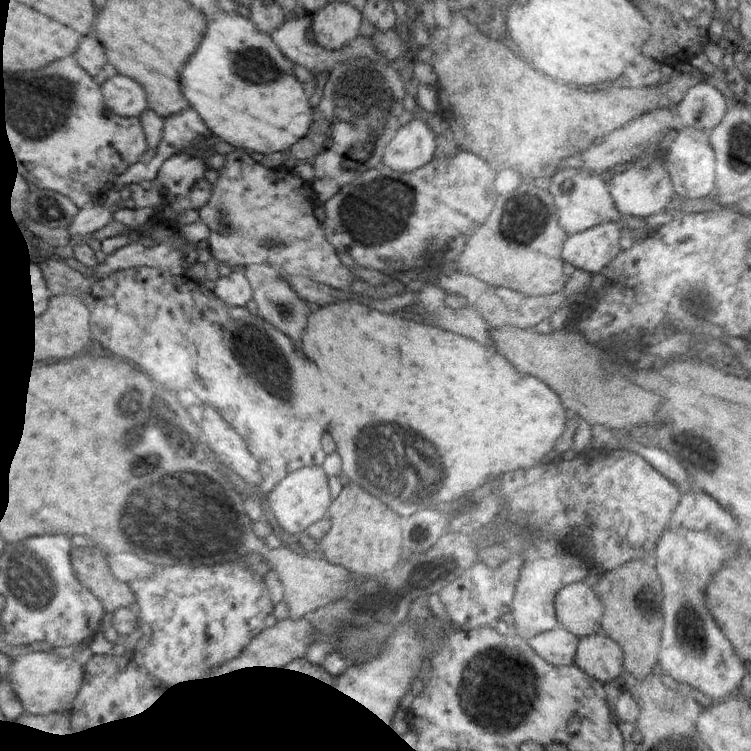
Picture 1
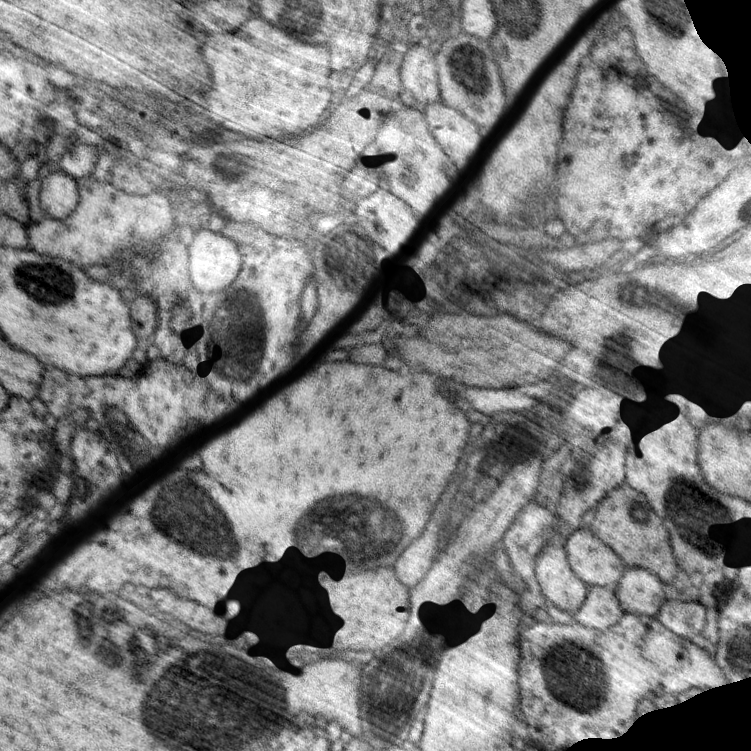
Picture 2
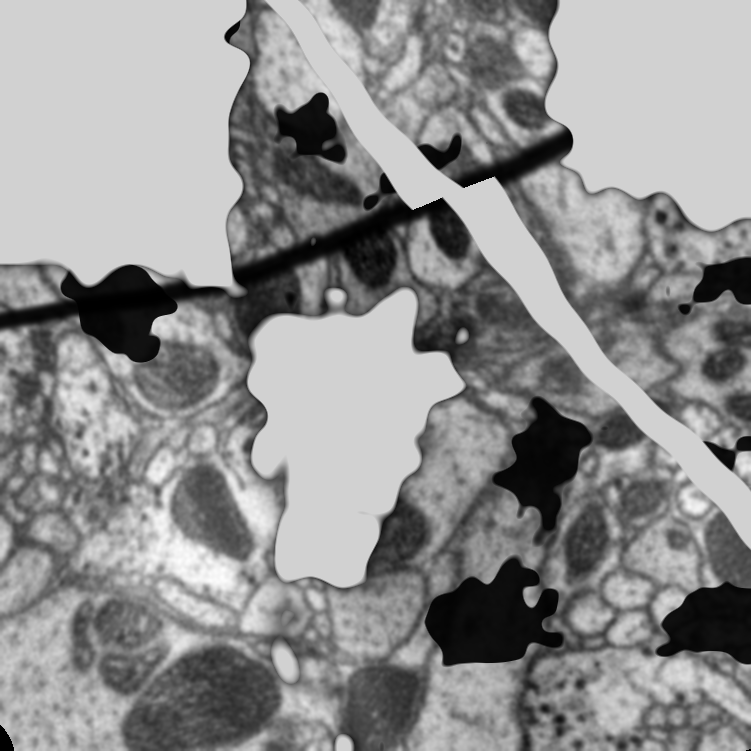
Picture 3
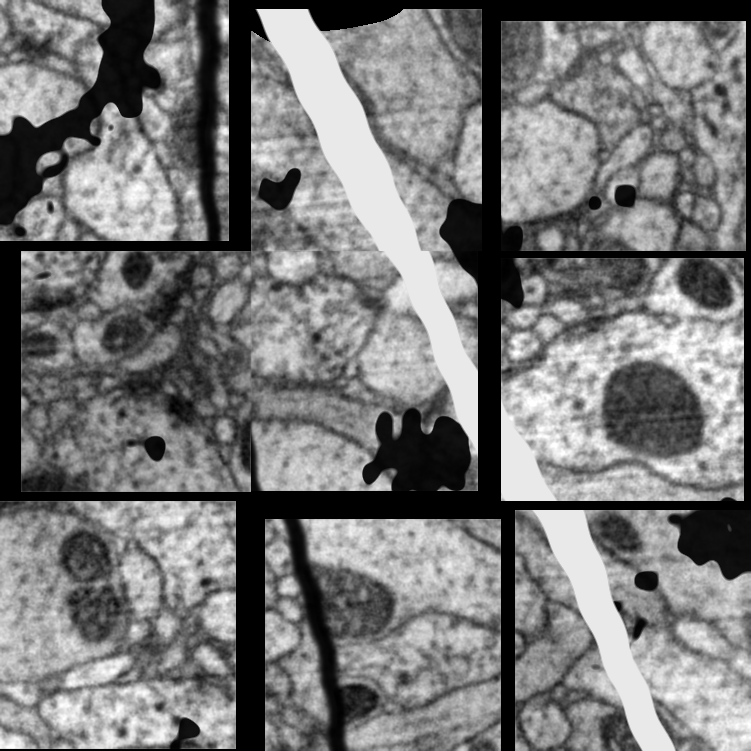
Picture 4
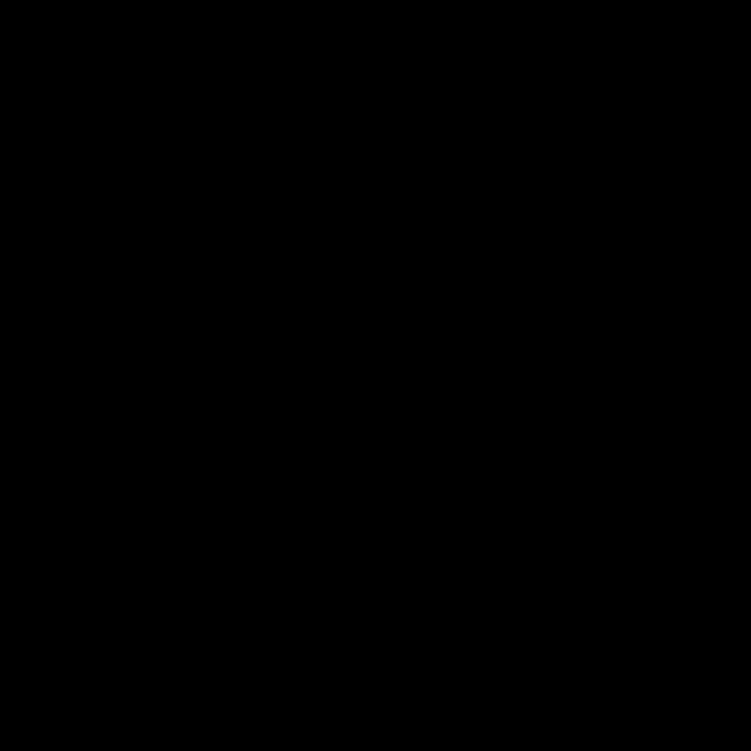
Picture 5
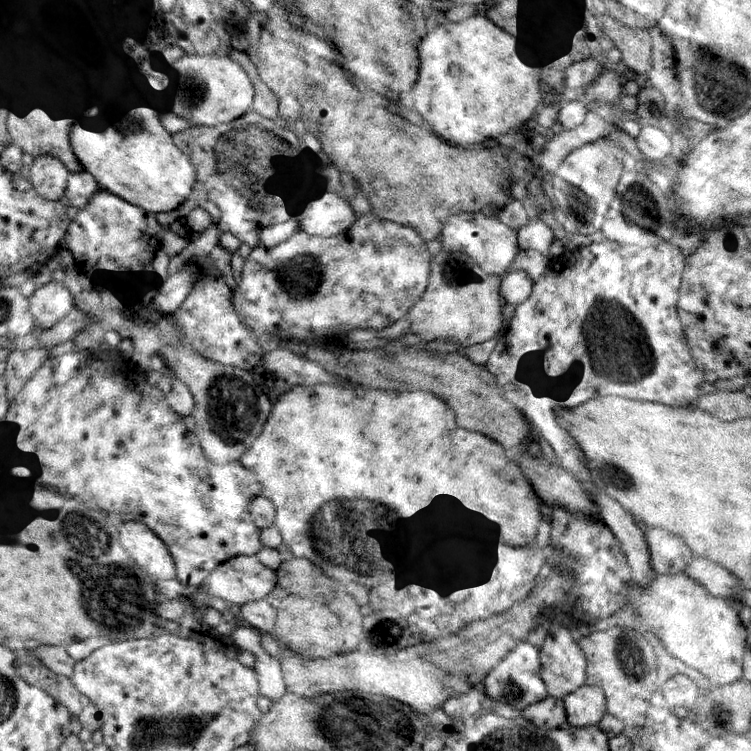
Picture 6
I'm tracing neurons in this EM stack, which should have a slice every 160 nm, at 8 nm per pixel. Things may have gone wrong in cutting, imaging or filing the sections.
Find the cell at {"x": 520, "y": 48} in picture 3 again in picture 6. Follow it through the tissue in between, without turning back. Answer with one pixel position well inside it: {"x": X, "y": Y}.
{"x": 653, "y": 144}

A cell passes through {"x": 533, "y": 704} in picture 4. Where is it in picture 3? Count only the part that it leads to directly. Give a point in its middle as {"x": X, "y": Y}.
{"x": 627, "y": 591}

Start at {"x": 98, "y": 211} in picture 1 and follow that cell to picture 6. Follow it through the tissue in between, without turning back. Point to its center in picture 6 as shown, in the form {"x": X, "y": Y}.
{"x": 50, "y": 304}

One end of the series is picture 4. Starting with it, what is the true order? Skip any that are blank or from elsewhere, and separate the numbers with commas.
4, 6, 1, 2, 3

